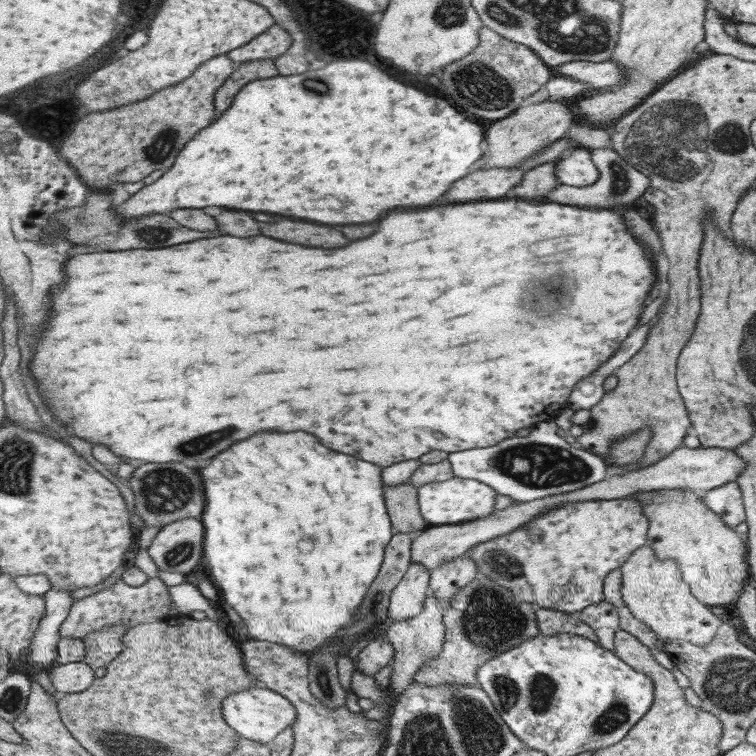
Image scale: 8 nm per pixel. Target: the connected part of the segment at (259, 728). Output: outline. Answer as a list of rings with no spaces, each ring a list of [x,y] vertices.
[[[259,683],[247,690],[235,692],[223,700],[223,714],[227,724],[242,738],[265,745],[270,745],[281,732],[293,726],[298,720],[298,710],[290,699]]]

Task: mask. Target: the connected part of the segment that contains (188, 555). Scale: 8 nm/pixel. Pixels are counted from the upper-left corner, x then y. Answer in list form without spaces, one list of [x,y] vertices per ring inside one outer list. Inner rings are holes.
[[[184,518],[159,531],[149,554],[161,570],[190,574],[204,556],[204,542],[205,524],[197,518]]]

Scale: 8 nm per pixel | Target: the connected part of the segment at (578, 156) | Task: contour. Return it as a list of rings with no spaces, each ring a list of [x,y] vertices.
[[[581,146],[561,158],[556,166],[556,175],[563,185],[587,187],[599,180],[599,170],[591,160],[591,152]]]

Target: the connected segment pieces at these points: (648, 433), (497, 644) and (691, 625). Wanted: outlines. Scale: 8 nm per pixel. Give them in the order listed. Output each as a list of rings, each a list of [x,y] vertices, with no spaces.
[[[643,428],[641,432],[631,434],[625,440],[617,442],[619,446],[611,446],[611,454],[606,459],[608,464],[627,465],[627,470],[640,468],[641,459],[643,459],[643,455],[647,451],[647,445],[649,445],[651,437],[653,437],[653,430]]]
[[[477,576],[471,584],[461,587],[461,591],[451,599],[451,606],[446,607],[444,622],[447,639],[443,651],[437,659],[429,659],[421,665],[415,680],[433,686],[455,682],[479,687],[479,667],[499,653],[514,649],[539,635],[535,608],[532,603],[516,601],[513,591],[499,585],[491,577]]]
[[[645,544],[631,554],[620,568],[623,572],[623,598],[631,612],[647,623],[659,637],[667,642],[681,639],[695,645],[707,645],[718,632],[719,618],[709,612],[707,605],[690,593],[690,586],[683,581],[675,561],[659,559],[655,549]]]

